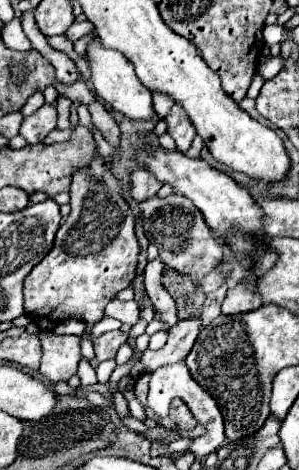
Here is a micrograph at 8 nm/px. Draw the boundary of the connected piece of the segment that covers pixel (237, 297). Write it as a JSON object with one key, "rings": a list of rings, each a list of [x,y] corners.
{"rings":[[[238,283],[236,287],[232,287],[224,299],[224,307],[222,313],[224,315],[236,315],[236,313],[248,313],[254,309],[262,307],[262,299],[258,293],[250,291],[248,287],[244,287],[242,283]]]}

